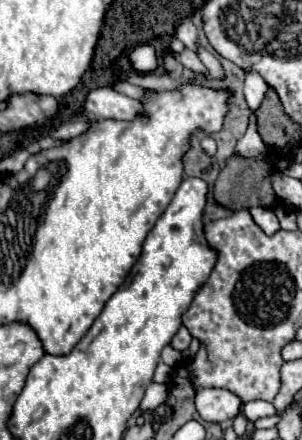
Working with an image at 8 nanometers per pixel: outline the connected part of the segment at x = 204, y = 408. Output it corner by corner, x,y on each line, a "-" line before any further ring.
199,389
195,395
195,407
205,421
227,421
239,413
239,397
227,389

